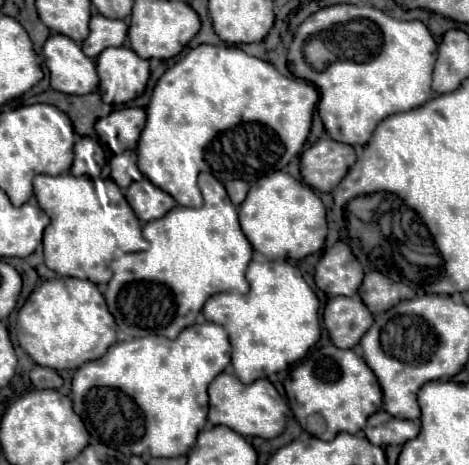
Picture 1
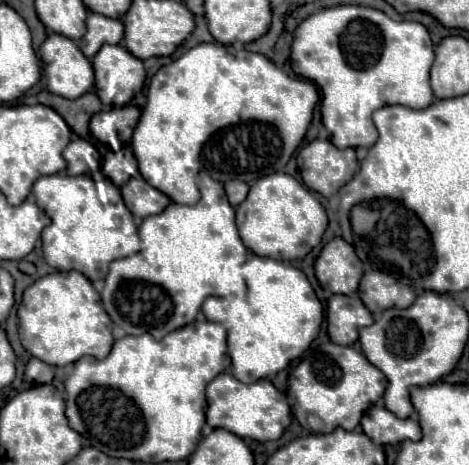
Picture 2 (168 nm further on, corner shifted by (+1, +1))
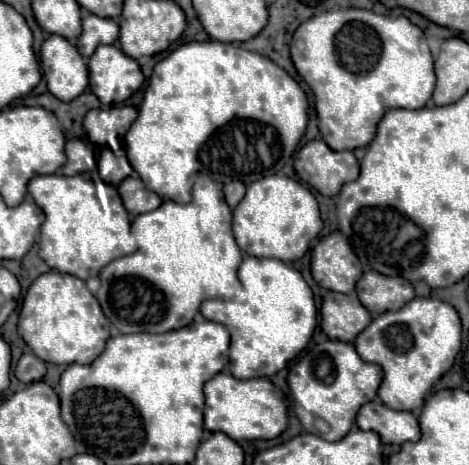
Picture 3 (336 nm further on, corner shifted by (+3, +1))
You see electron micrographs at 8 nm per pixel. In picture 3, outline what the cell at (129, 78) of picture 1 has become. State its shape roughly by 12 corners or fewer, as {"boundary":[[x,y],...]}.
{"boundary":[[117,45],[89,59],[89,87],[105,105],[143,85],[139,63]]}

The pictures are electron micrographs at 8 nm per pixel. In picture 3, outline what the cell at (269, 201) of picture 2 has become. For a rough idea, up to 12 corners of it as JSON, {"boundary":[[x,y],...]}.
{"boundary":[[287,175],[252,182],[233,211],[243,253],[301,259],[323,229]]}

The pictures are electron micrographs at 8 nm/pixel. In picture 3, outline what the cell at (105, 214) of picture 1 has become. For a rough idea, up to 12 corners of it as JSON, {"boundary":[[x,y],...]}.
{"boundary":[[97,169],[35,175],[39,255],[89,279],[139,249]]}

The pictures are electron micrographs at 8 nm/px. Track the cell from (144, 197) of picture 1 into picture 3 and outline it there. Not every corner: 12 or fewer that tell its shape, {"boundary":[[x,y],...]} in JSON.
{"boundary":[[137,177],[117,189],[131,215],[153,211],[163,199]]}

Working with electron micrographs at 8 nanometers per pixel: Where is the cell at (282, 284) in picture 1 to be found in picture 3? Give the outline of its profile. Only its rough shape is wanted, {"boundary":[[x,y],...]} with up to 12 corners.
{"boundary":[[245,257],[245,301],[209,299],[237,379],[273,377],[309,343],[313,293],[279,259]]}

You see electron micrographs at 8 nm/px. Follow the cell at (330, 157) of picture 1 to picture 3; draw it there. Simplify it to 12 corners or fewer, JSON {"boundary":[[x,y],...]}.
{"boundary":[[321,139],[295,155],[301,181],[335,197],[355,181],[359,163],[345,161]]}

